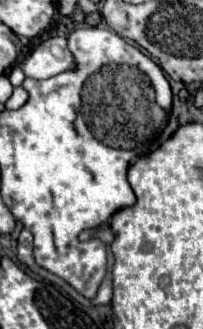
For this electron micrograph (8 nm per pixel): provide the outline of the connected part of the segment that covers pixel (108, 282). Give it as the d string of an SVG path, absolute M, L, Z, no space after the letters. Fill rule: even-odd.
M106 275L102 281L102 287L98 289L98 295L94 297L94 305L108 305L112 299L112 275Z

